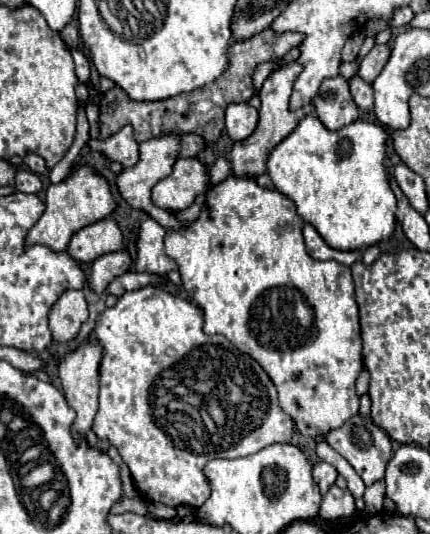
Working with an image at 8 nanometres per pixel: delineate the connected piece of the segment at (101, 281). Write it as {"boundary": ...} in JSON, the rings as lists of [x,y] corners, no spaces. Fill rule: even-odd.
{"boundary":[[[125,248],[103,254],[95,262],[91,262],[91,274],[87,276],[89,288],[95,294],[103,294],[103,290],[107,288],[107,282],[111,282],[111,278],[117,278],[117,276],[129,272],[131,262],[133,262],[133,258]]]}

